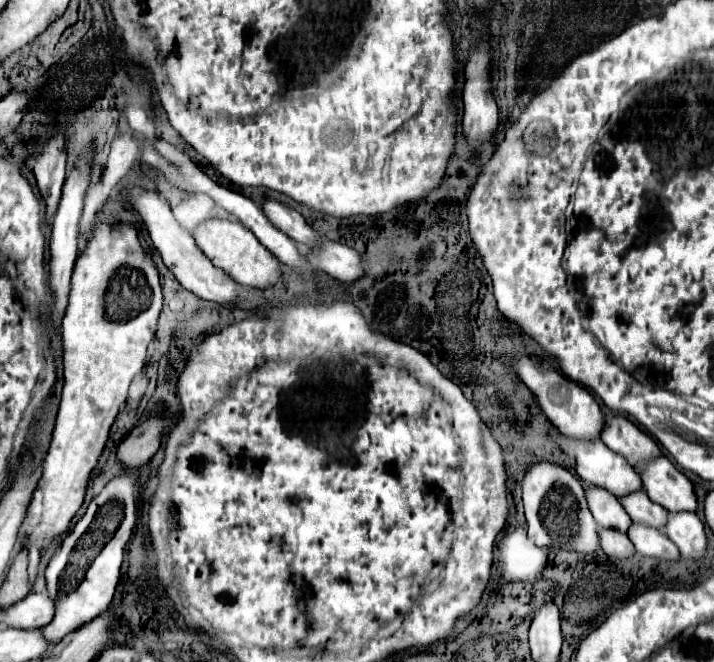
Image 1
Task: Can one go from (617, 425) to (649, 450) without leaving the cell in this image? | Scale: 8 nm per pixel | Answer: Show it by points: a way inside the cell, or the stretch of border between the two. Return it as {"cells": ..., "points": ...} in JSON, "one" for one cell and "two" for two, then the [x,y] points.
{"cells":"one","points":[[625,425],[636,450]]}

